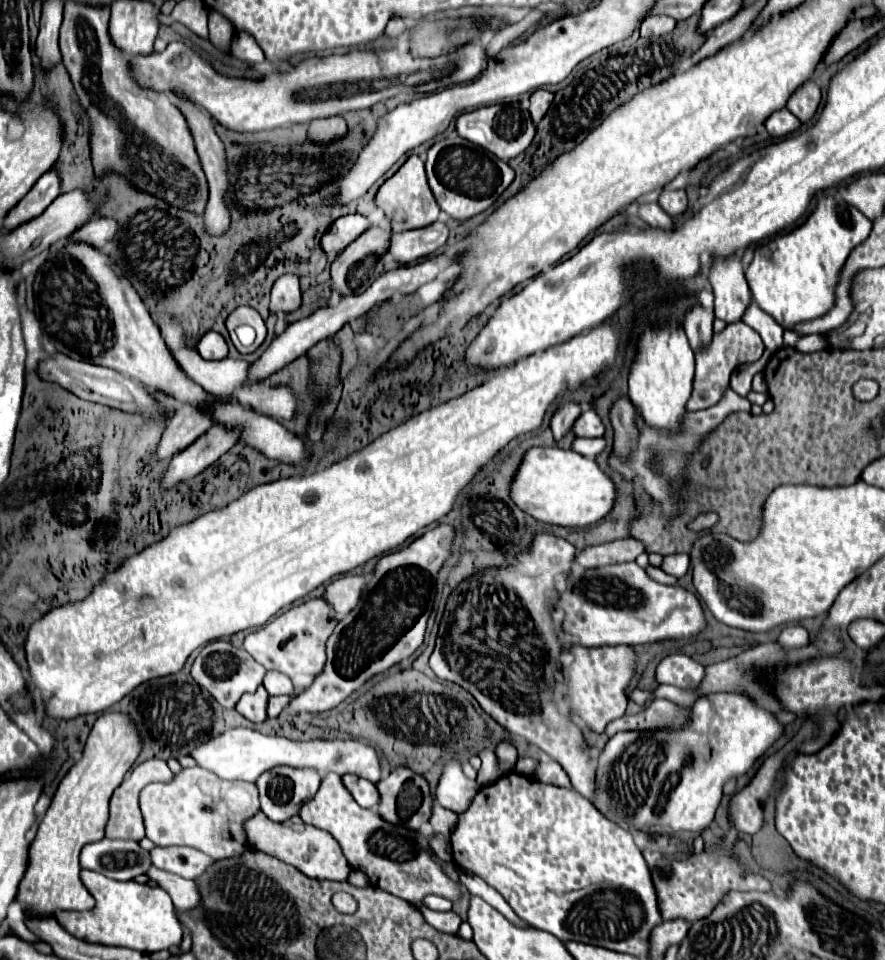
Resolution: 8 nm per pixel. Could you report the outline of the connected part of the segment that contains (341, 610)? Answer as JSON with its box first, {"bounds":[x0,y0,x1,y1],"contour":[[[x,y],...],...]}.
{"bounds":[322,576,364,614],"contour":[[[342,576],[330,582],[322,596],[338,614],[348,614],[348,610],[356,606],[362,586],[364,586],[364,580],[360,576]]]}

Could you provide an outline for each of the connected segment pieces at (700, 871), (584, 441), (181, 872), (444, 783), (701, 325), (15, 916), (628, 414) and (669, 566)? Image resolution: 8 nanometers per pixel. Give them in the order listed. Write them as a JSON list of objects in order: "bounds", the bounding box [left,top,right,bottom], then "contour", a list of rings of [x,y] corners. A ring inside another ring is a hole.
[{"bounds":[642,824,770,922],"contour":[[[730,824],[724,836],[724,848],[716,848],[714,852],[702,852],[698,856],[688,856],[684,860],[672,860],[660,852],[650,852],[650,850],[642,852],[652,874],[652,884],[656,890],[658,910],[662,920],[682,918],[686,922],[696,922],[700,918],[706,918],[728,890],[740,890],[740,892],[770,890],[770,882],[766,878],[746,874],[734,860],[730,848],[736,838],[738,838],[736,828]]]},{"bounds":[572,438,606,460],"contour":[[[574,438],[574,442],[572,442],[574,452],[578,452],[586,458],[592,458],[592,460],[596,454],[600,454],[604,450],[604,446],[606,446],[604,438]]]},{"bounds":[150,846,214,880],"contour":[[[184,846],[152,848],[150,858],[156,868],[164,868],[188,880],[196,880],[214,862],[210,856],[204,856],[204,852],[196,852],[194,848]]]},{"bounds":[434,761,478,812],"contour":[[[451,761],[445,765],[434,798],[440,806],[452,810],[452,812],[462,812],[468,808],[468,802],[472,802],[472,794],[478,792],[478,784],[474,780],[468,780],[462,771],[462,764]]]},{"bounds":[684,304,714,350],"contour":[[[698,304],[686,312],[684,330],[692,350],[700,350],[712,340],[712,322],[714,322],[714,308],[704,308]]]},{"bounds":[5,901,41,943],"contour":[[[13,901],[10,904],[5,921],[9,924],[13,932],[23,940],[32,943],[41,941],[34,933],[28,930],[24,922],[22,907],[17,901]]]},{"bounds":[610,394,636,458],"contour":[[[622,394],[620,398],[616,398],[616,402],[610,408],[610,422],[614,428],[614,450],[626,458],[630,448],[634,446],[634,438],[636,438],[636,426],[634,426],[634,404],[630,402],[630,398],[626,394]]]},{"bounds":[660,554,690,578],"contour":[[[670,554],[670,556],[664,556],[664,562],[660,568],[670,576],[680,578],[686,574],[688,566],[690,566],[690,558],[686,554]]]}]

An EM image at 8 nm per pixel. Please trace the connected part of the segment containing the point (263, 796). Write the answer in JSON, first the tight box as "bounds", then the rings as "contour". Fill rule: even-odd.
{"bounds":[256,766,320,822],"contour":[[[274,766],[256,780],[260,810],[274,822],[296,816],[300,804],[310,800],[320,786],[320,774],[312,768]]]}

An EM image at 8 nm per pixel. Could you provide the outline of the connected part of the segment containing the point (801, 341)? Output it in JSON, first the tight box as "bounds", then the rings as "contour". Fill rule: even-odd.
{"bounds":[796,334,828,352],"contour":[[[808,334],[808,336],[800,336],[800,338],[798,338],[796,348],[798,348],[800,352],[816,352],[816,350],[828,348],[828,342],[826,342],[826,338],[824,338],[822,334],[820,334],[820,336]]]}

